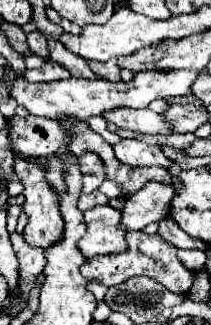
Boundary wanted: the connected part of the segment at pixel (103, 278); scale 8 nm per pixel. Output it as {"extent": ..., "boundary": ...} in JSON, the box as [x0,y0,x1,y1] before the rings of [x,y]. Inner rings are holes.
{"extent":[80,231,194,293],"boundary":[[[132,231],[126,233],[126,243],[128,249],[122,253],[110,253],[110,255],[96,255],[90,257],[82,267],[80,273],[86,279],[98,279],[100,283],[104,283],[106,287],[112,287],[116,283],[122,283],[124,279],[136,277],[136,275],[146,275],[156,279],[158,283],[164,283],[164,287],[168,287],[168,291],[172,293],[188,293],[188,289],[192,287],[192,279],[194,273],[188,271],[176,257],[176,247],[166,243],[160,235],[148,235],[144,231]]]}

